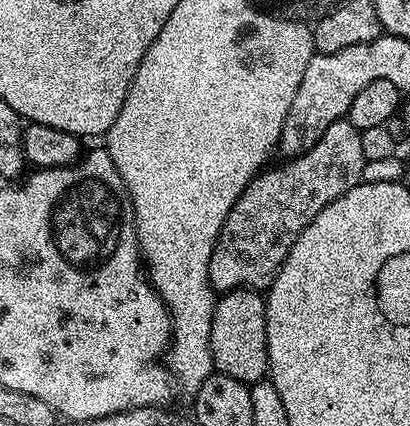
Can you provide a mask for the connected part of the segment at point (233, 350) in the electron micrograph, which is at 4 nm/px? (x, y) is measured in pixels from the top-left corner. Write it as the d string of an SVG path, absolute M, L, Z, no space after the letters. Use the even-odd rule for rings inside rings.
M233 289L222 293L213 302L211 319L211 355L216 372L231 375L246 383L266 380L269 366L267 351L267 301L258 290Z

